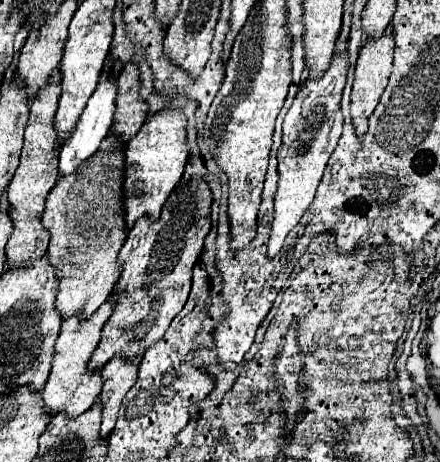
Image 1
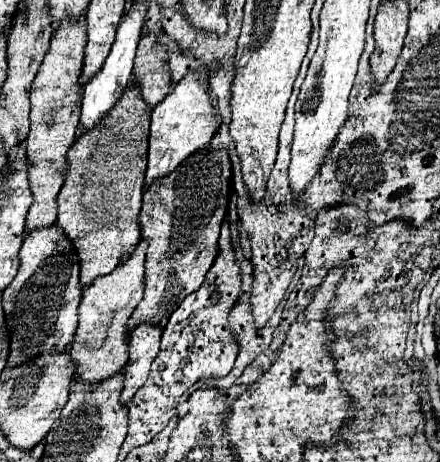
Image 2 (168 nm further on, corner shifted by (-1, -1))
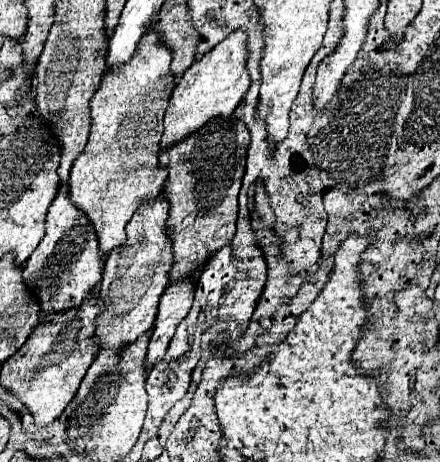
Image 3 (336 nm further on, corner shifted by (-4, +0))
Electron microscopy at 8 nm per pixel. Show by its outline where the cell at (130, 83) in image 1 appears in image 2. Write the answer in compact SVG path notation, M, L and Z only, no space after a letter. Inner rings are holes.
M142 36L136 50L132 76L148 108L154 108L170 92L172 82L166 66L166 50L156 42L156 36Z

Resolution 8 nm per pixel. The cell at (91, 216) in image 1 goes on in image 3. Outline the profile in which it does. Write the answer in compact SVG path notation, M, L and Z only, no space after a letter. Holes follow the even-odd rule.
M149 27L143 33L131 61L107 71L99 91L91 99L91 135L83 153L73 163L69 189L73 203L83 213L87 213L89 221L95 225L103 253L111 253L125 241L125 225L129 223L133 213L139 209L139 205L143 205L145 199L157 197L159 189L163 189L165 185L167 171L159 167L159 141L163 135L163 115L169 105L171 91L175 87L175 77L169 65L171 49L161 45L159 33L153 27Z

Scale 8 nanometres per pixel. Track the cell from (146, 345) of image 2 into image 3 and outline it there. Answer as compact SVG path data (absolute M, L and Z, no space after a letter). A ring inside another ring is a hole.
M187 277L187 281L175 281L175 285L169 285L161 297L153 337L149 343L149 353L147 353L147 367L153 367L165 357L167 345L177 329L177 325L187 317L191 303L193 303L193 293L197 287L195 277Z

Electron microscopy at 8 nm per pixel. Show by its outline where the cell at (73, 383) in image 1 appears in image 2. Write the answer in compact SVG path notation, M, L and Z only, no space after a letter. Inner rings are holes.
M140 240L136 250L120 264L114 272L100 276L94 280L92 286L84 290L84 298L80 302L78 314L78 328L74 334L72 348L68 350L76 370L72 378L86 386L98 386L100 382L118 374L126 360L128 360L128 334L126 334L126 320L130 318L136 304L142 300L144 292L144 256L146 256L146 242Z

